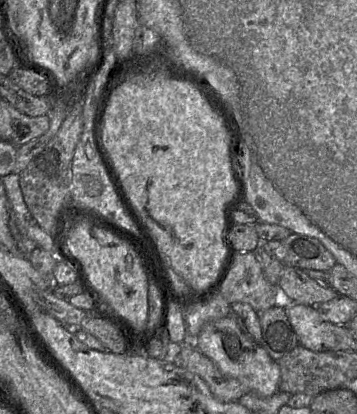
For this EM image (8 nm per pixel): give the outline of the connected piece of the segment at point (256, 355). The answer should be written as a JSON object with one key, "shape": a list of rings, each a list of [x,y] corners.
{"shape":[[[230,315],[207,322],[195,338],[194,345],[211,359],[223,374],[238,380],[245,392],[265,398],[279,390],[281,374],[278,362],[269,356],[261,344],[253,341]]]}

